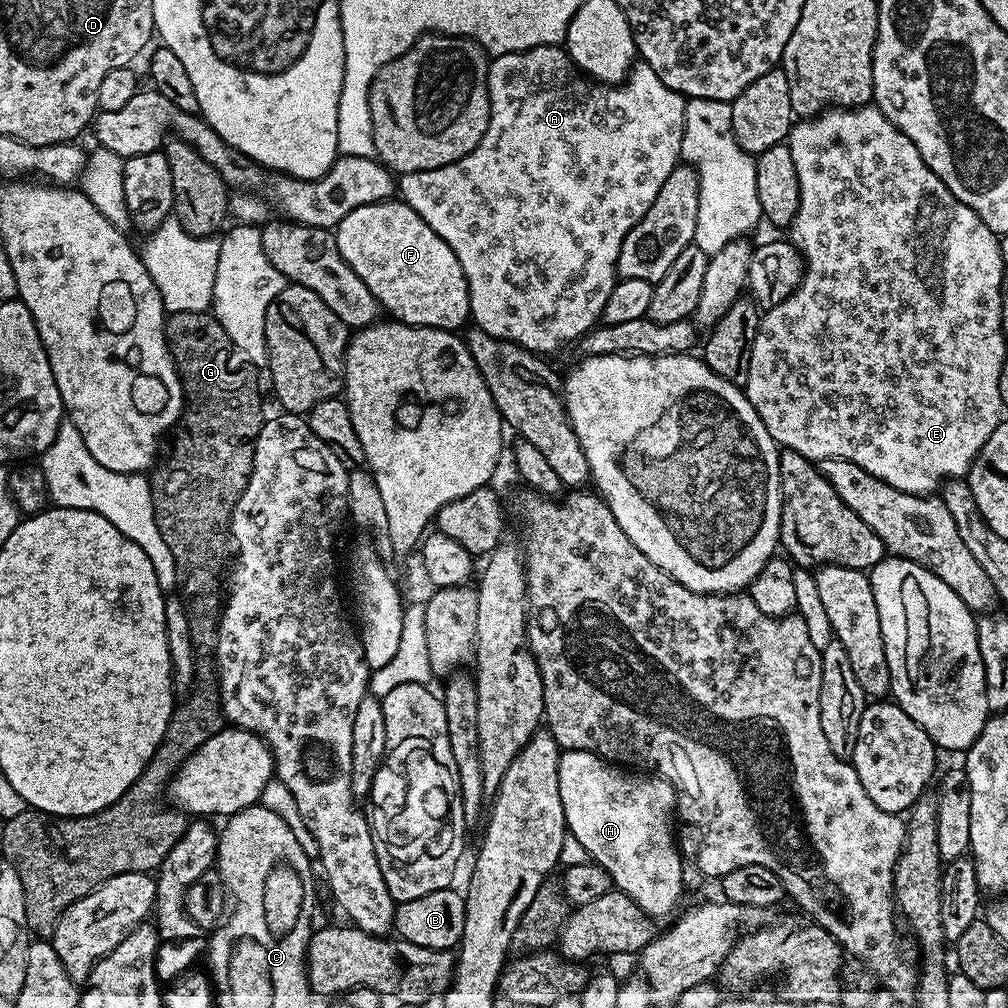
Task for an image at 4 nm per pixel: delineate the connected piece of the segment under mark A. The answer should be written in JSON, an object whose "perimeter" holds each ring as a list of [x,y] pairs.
{"perimeter":[[[554,44],[495,57],[488,66],[488,97],[490,122],[486,126],[486,134],[482,134],[482,142],[453,164],[425,172],[403,173],[398,180],[398,192],[404,203],[427,222],[430,230],[434,230],[434,234],[438,234],[438,238],[454,250],[454,258],[458,258],[458,266],[462,266],[462,274],[468,283],[470,316],[475,327],[499,340],[519,344],[530,352],[548,354],[544,352],[552,352],[571,340],[572,343],[579,341],[601,323],[606,298],[610,298],[618,282],[616,263],[623,239],[646,214],[663,182],[680,160],[686,100],[679,92],[666,87],[662,78],[658,78],[658,74],[654,74],[654,70],[643,62],[633,64],[623,84],[601,84],[585,76],[573,64],[567,51]]]}

